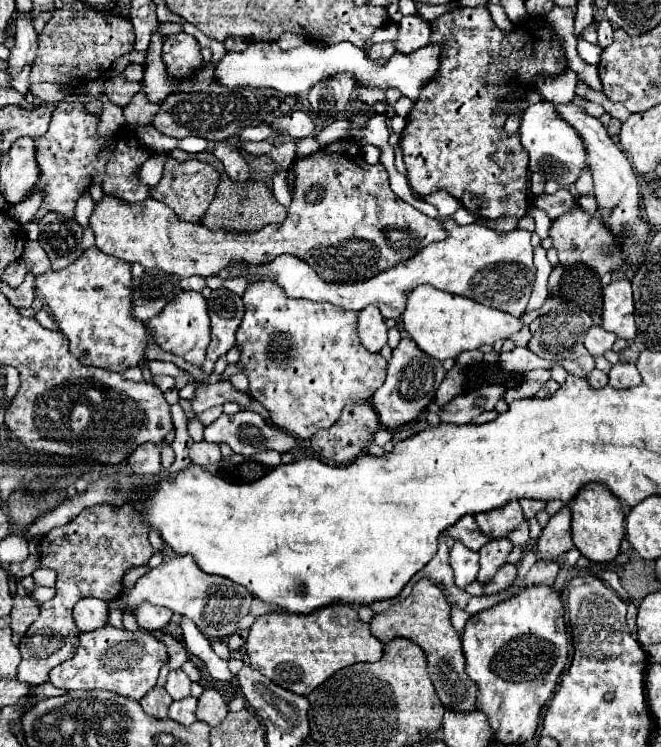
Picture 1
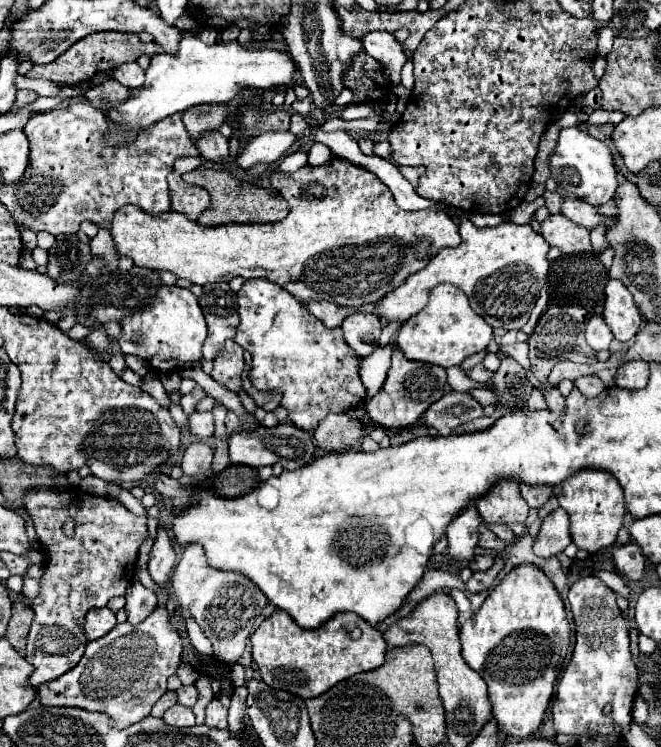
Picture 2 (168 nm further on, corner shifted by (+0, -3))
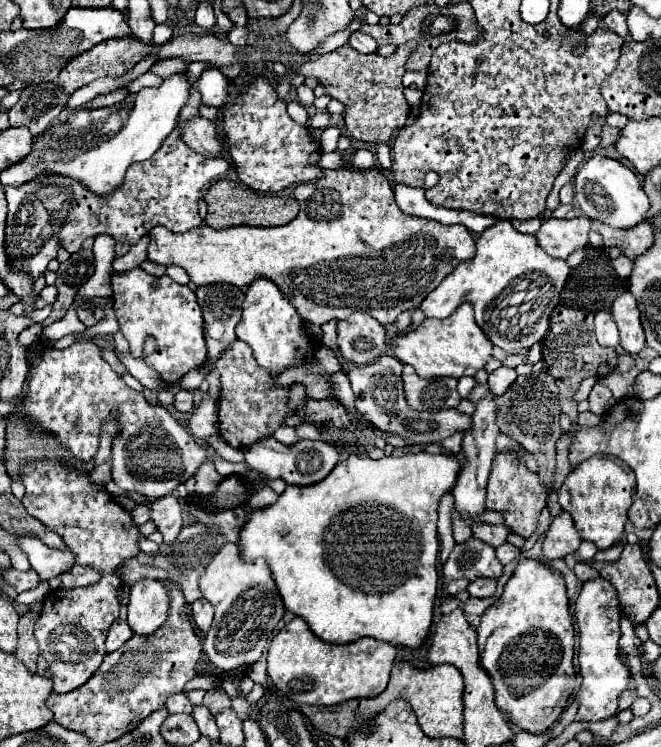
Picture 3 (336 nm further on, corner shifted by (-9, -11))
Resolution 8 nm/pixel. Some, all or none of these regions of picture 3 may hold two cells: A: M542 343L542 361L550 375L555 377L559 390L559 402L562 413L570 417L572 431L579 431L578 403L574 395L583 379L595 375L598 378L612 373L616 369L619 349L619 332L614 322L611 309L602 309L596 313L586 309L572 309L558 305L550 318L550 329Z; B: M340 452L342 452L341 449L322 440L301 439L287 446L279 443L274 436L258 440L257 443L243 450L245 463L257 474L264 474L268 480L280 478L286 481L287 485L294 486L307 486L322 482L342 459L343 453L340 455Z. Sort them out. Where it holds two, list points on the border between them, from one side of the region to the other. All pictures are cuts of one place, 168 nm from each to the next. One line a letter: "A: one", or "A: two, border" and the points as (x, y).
A: two, border (595, 316), (592, 319), (594, 337), (600, 344), (613, 346), (618, 349)
B: one

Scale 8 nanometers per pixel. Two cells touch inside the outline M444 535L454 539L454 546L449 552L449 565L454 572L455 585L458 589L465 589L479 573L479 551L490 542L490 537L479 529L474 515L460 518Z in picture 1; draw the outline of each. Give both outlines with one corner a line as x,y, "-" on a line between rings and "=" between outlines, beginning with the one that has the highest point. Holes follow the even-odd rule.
474,515
463,516
456,524
450,526
444,535
461,540
467,548
474,551
480,551
485,544
490,542
489,535
483,533
475,521
=
454,539
454,546
449,552
449,565
454,572
454,581
458,589
473,582
480,568
480,553
470,550
461,540

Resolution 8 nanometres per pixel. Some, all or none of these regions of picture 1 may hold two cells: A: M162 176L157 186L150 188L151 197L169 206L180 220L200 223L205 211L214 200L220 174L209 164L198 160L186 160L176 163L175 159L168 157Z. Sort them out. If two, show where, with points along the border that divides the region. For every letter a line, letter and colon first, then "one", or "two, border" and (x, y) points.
A: one

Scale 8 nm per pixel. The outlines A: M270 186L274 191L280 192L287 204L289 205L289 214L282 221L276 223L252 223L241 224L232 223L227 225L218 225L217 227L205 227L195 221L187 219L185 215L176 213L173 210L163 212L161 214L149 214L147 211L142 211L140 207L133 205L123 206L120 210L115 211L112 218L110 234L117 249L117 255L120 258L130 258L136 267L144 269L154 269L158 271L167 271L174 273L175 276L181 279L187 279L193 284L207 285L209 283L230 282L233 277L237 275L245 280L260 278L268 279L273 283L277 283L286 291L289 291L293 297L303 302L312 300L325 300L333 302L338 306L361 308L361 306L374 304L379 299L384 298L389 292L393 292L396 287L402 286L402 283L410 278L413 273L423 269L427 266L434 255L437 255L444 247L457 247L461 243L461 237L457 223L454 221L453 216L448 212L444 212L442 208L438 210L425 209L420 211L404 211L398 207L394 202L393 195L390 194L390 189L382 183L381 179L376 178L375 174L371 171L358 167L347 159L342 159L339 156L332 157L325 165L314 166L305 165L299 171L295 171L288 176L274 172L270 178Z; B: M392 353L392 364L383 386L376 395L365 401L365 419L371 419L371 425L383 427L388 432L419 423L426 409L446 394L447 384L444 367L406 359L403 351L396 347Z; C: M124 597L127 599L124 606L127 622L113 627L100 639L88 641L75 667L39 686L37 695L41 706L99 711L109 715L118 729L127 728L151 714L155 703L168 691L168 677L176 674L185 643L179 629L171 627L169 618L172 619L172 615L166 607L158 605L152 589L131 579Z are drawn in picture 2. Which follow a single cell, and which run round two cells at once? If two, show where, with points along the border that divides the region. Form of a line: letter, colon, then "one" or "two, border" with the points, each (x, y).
A: one
B: one
C: two, border (158, 606), (138, 624), (127, 622)

